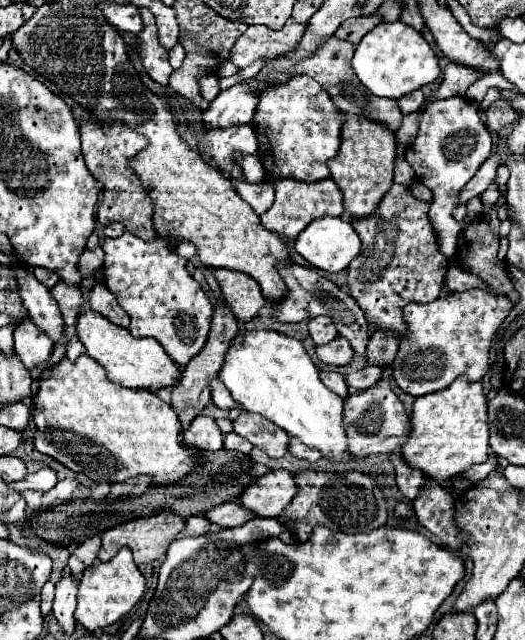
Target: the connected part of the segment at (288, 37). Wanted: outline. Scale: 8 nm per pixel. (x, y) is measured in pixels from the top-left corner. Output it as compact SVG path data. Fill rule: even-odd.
M289 19L281 31L273 31L265 25L251 25L235 43L231 61L243 69L249 63L257 59L265 59L265 63L285 51L291 51L293 45L297 45L297 39L301 39L301 31L305 31L305 25Z

